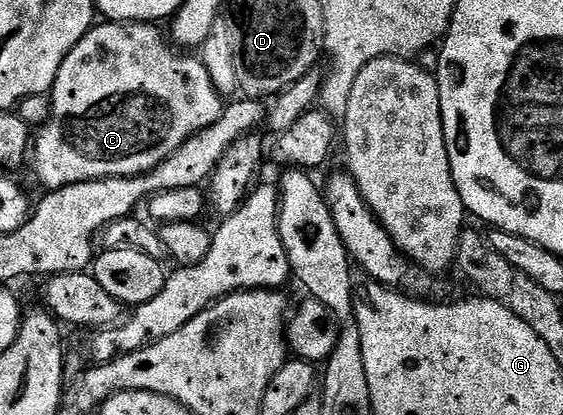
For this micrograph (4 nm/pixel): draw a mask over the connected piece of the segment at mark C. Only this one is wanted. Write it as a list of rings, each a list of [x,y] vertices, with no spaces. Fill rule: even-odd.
[[[101,21],[81,38],[79,45],[75,45],[75,49],[71,49],[71,53],[67,53],[67,57],[53,82],[53,90],[51,92],[53,107],[50,110],[50,117],[46,120],[44,126],[36,132],[35,142],[31,147],[33,162],[35,161],[33,171],[37,174],[38,181],[45,186],[45,189],[56,189],[82,183],[83,181],[95,181],[96,179],[145,175],[151,169],[158,167],[167,157],[171,157],[175,153],[175,149],[182,147],[192,135],[207,129],[211,125],[215,125],[215,121],[219,121],[223,110],[223,97],[215,89],[215,85],[211,85],[211,75],[207,73],[207,69],[202,65],[200,58],[196,54],[186,53],[184,50],[171,45],[166,36],[165,40],[161,36],[161,29],[160,26],[152,23],[111,23]]]

